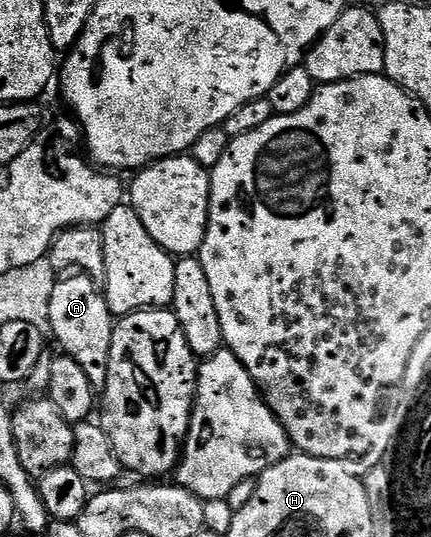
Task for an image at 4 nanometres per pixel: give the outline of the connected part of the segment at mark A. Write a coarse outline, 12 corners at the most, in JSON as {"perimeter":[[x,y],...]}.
{"perimeter":[[65,272],[49,329],[104,391],[115,325],[98,279]]}

